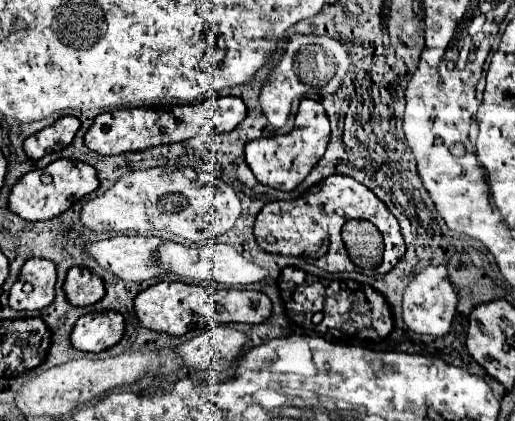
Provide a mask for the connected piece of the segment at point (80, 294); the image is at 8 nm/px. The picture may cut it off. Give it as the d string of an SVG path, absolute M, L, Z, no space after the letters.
M72 267L64 281L64 293L74 307L86 307L104 297L104 283L90 269Z

